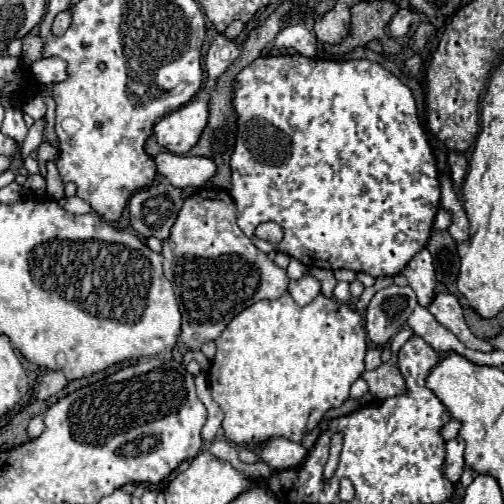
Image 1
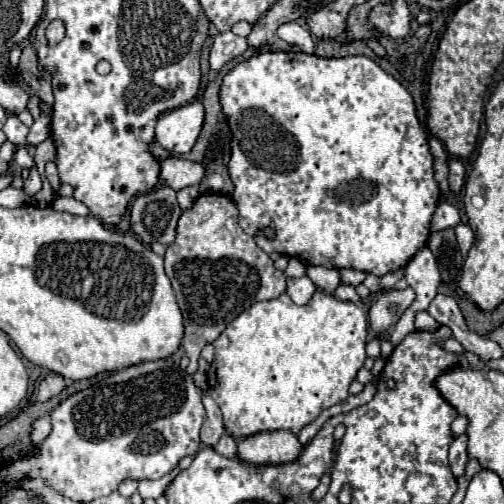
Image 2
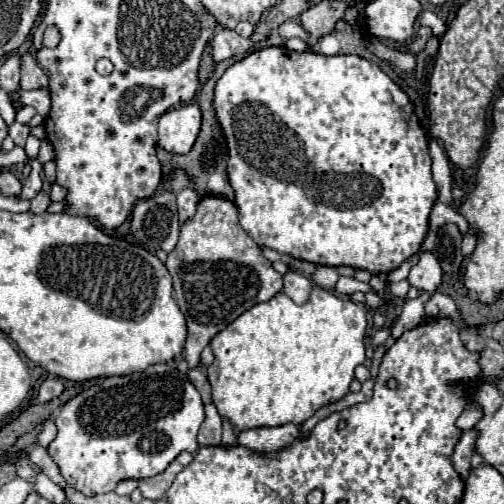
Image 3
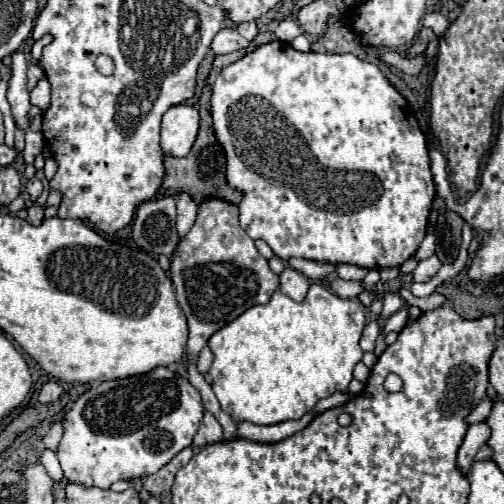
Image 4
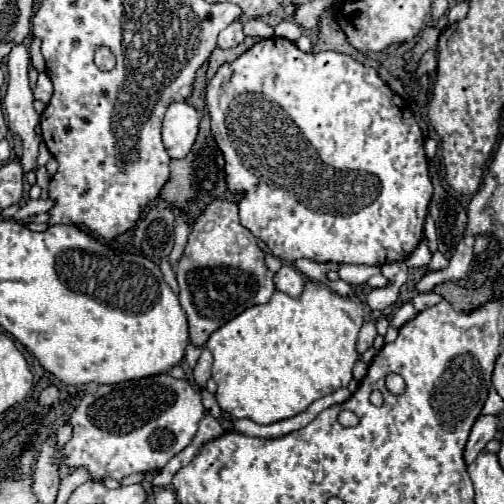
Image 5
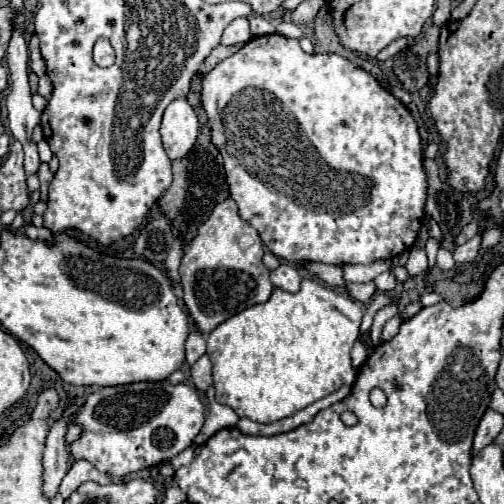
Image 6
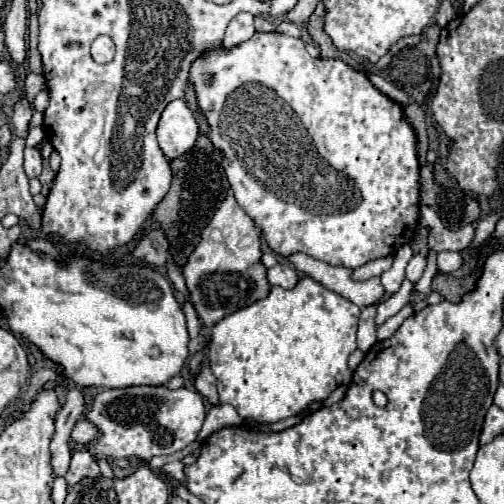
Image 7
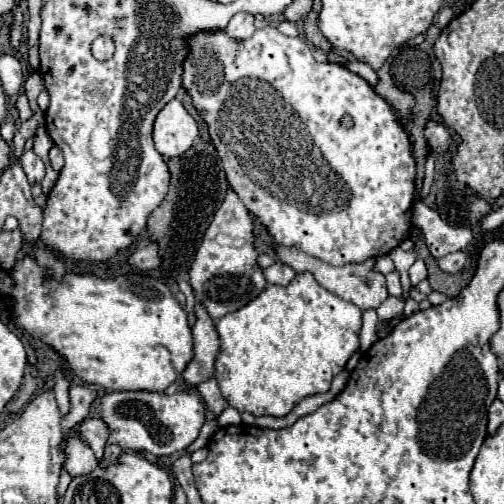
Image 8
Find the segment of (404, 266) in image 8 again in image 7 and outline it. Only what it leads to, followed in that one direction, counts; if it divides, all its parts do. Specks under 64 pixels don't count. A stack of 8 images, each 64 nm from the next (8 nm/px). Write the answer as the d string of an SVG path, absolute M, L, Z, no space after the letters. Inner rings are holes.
M406 278L404 282L402 282L402 288L396 292L396 294L392 294L392 296L388 296L388 298L384 298L380 304L378 304L378 316L376 316L376 324L380 326L380 324L384 324L390 316L394 316L394 314L398 314L406 304L408 304L408 300L410 300L410 294L412 294L412 290L414 290L414 284Z

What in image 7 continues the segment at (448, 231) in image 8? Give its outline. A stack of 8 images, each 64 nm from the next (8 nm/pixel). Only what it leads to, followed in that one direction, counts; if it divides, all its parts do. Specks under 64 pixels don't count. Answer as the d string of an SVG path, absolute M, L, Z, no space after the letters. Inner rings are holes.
M420 206L420 216L418 222L428 228L428 246L434 252L446 252L446 250L464 250L472 238L474 238L474 228L470 224L458 228L458 230L448 230L442 226L442 220L430 206Z

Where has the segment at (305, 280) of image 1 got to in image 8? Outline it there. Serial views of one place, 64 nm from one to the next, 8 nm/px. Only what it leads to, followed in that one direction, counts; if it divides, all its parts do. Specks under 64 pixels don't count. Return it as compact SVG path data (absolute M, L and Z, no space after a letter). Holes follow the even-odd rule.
M274 262L272 266L264 268L264 278L268 280L268 284L278 284L278 286L286 286L294 280L296 272L292 268L288 268L282 262Z

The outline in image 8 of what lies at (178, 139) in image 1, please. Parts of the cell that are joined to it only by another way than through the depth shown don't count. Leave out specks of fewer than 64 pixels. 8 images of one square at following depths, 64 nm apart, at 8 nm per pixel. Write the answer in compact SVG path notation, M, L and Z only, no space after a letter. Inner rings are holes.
M170 100L154 120L154 146L164 158L184 154L198 136L196 120L186 112L180 100Z

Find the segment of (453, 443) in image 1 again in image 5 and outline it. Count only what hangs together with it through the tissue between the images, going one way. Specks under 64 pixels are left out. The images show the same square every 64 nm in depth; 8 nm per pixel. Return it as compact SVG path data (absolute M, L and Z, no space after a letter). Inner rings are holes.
M480 416L470 432L466 450L464 450L464 460L468 464L472 464L472 460L476 460L476 456L486 448L486 444L496 436L500 428L500 418L498 416Z

